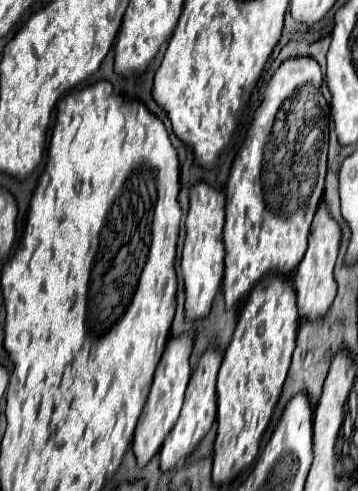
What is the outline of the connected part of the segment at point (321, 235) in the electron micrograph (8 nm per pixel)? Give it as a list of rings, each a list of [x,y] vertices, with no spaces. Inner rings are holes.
[[[322,200],[318,204],[318,210],[314,214],[314,222],[310,228],[310,238],[308,238],[308,250],[302,258],[302,262],[296,268],[296,276],[294,276],[294,288],[296,288],[296,296],[298,296],[298,312],[302,318],[308,320],[316,320],[322,318],[334,296],[336,296],[336,282],[332,276],[334,270],[334,262],[338,256],[338,248],[340,248],[340,226],[338,222],[330,216],[328,212],[328,204]]]

